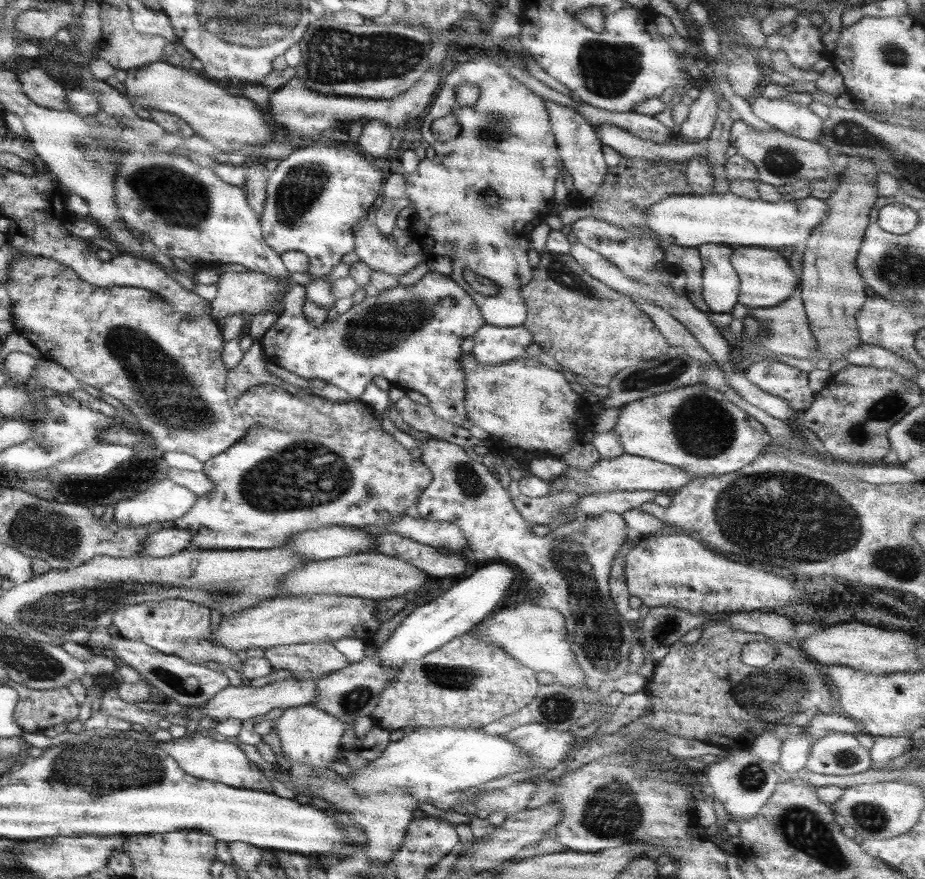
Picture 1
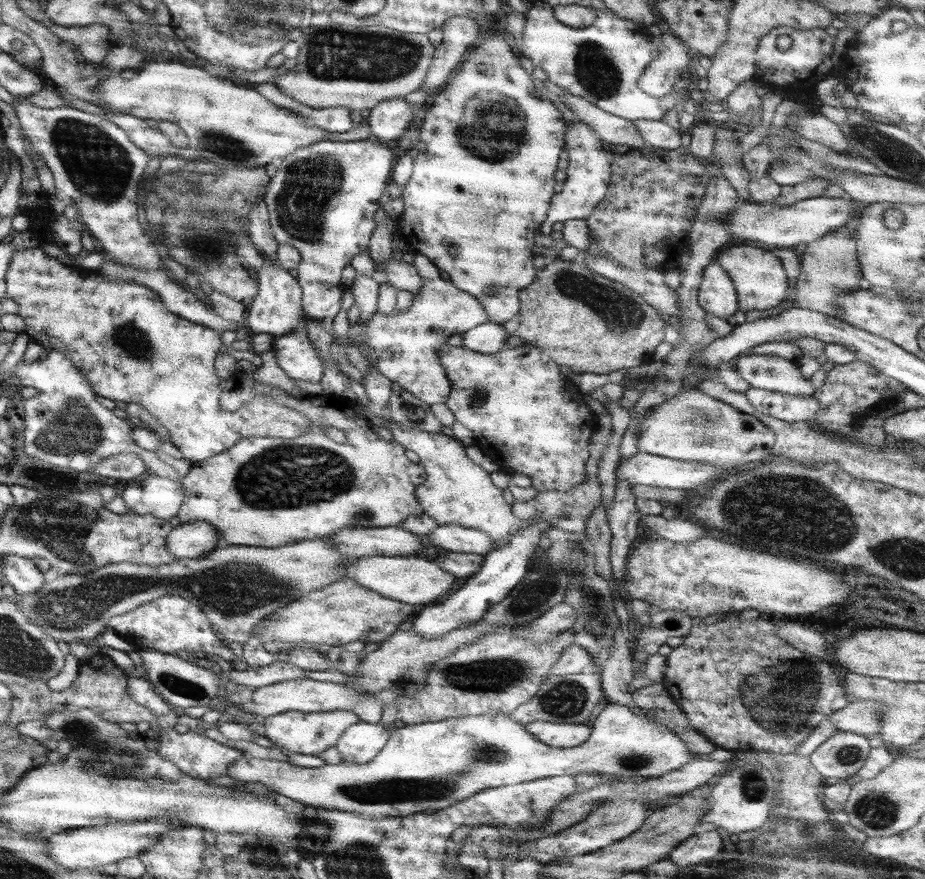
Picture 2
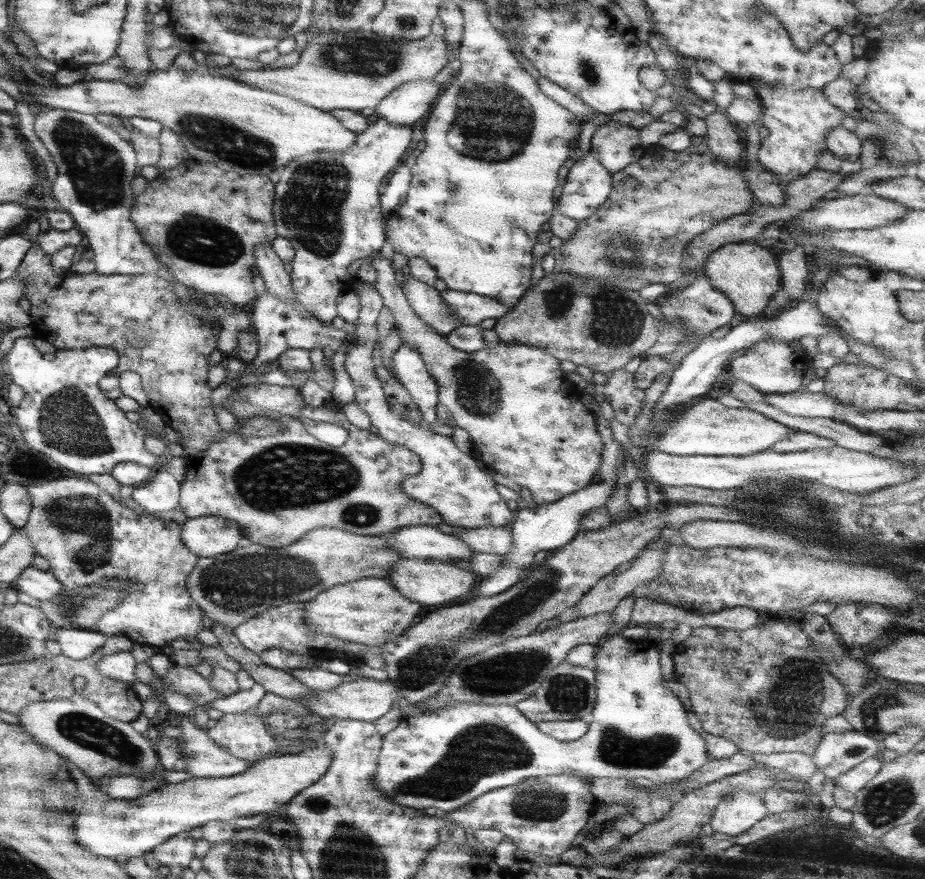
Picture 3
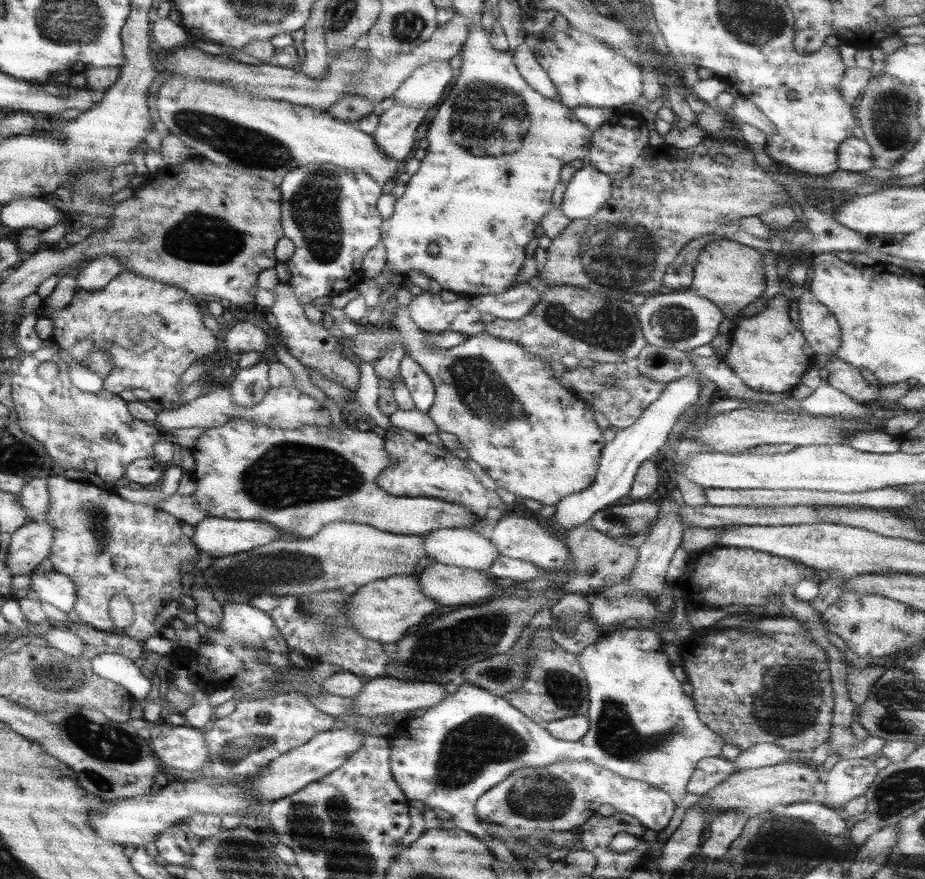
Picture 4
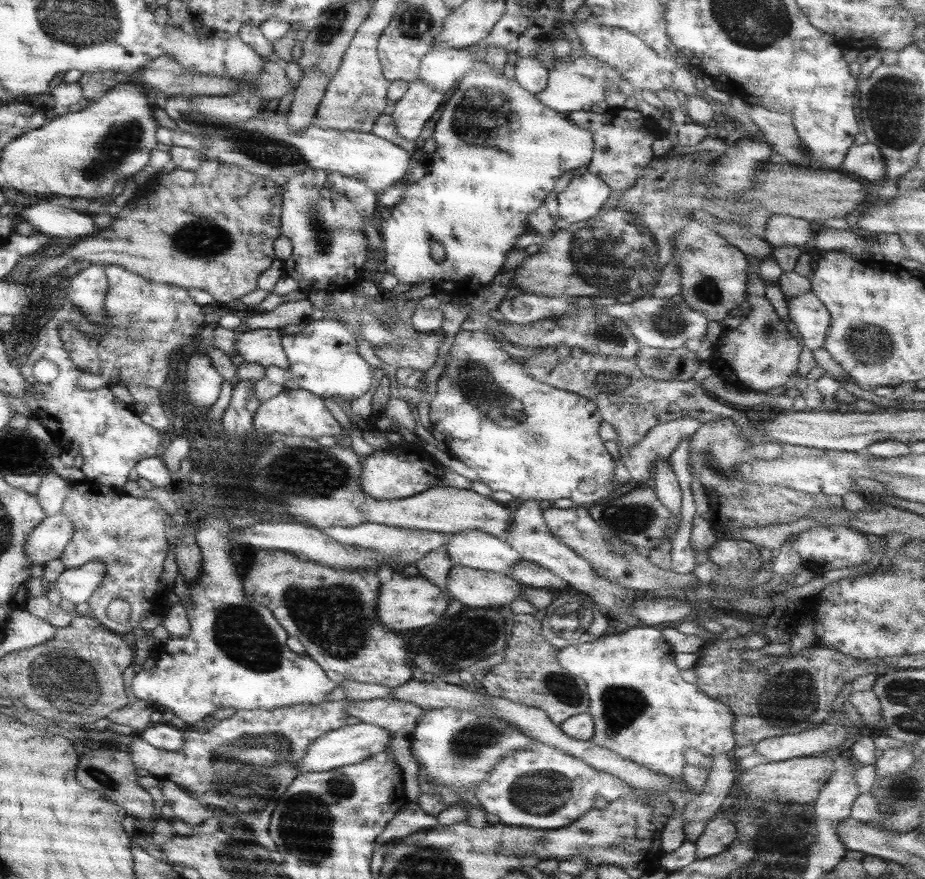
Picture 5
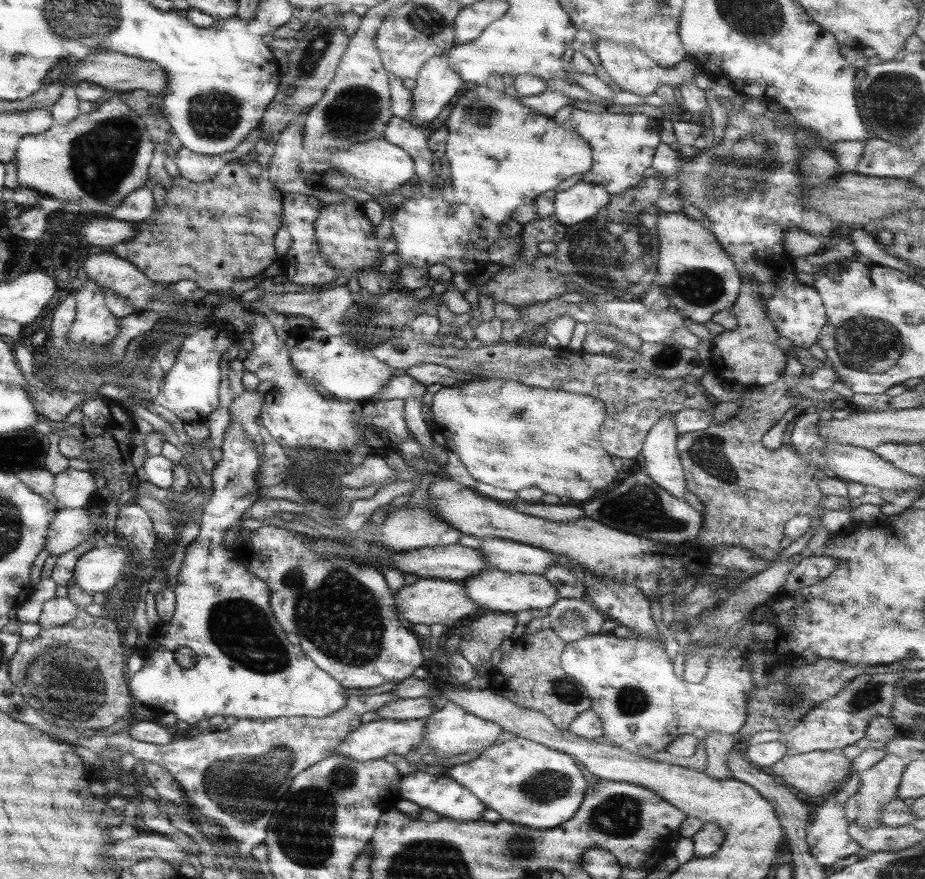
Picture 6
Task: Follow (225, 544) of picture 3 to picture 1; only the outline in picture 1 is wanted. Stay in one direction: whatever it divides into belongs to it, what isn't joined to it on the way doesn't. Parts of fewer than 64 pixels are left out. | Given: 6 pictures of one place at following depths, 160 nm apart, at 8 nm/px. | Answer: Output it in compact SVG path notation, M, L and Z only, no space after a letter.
M165 525L147 539L143 539L141 550L145 556L164 558L188 549L189 541L191 541L189 532Z

